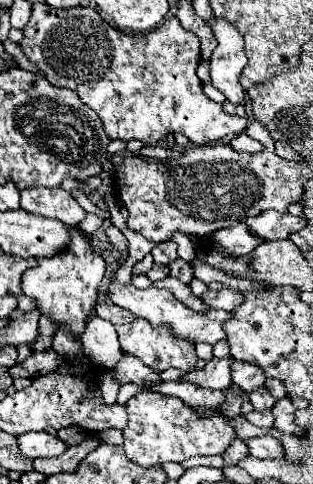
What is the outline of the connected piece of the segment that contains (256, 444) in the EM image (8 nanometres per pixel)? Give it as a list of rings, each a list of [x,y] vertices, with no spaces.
[[[270,434],[248,438],[244,442],[248,446],[250,456],[254,456],[254,458],[284,458],[282,444],[274,436],[270,436]]]

